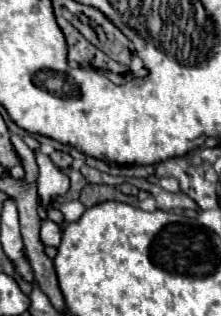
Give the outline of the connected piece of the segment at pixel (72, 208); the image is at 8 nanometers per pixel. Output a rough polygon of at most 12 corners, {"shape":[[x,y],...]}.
{"shape":[[79,200],[63,204],[59,210],[67,222],[81,218],[85,206]]}

